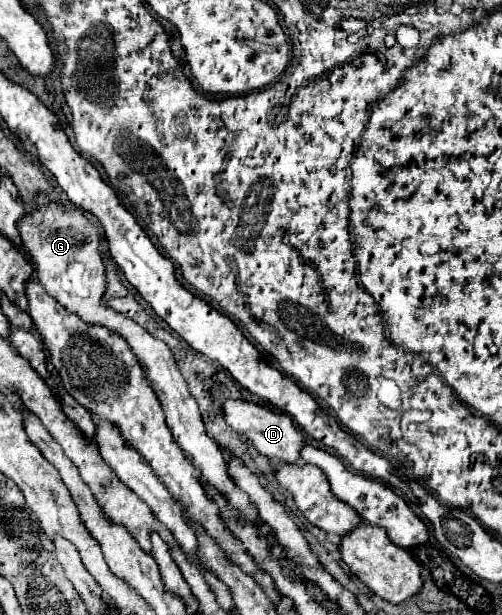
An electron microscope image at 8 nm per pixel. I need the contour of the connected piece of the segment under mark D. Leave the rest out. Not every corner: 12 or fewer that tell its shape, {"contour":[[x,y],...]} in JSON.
{"contour":[[228,400],[226,424],[270,460],[296,464],[306,446],[292,418]]}

